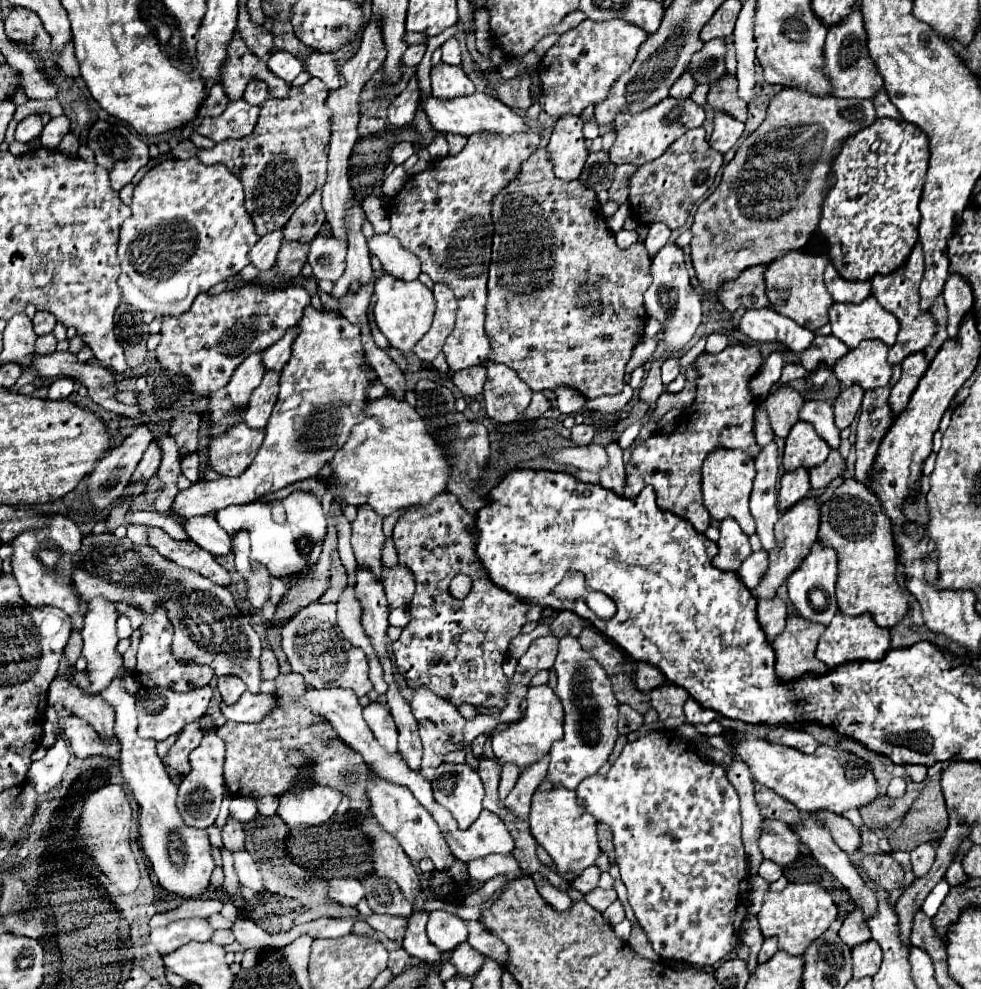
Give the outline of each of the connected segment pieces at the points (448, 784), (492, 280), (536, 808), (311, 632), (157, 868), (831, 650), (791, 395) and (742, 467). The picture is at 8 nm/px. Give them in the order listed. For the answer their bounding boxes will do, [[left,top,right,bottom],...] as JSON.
[[432,762,484,830],[486,148,652,398],[528,786,602,876],[282,602,372,696],[100,678,216,898],[816,614,890,670],[766,386,804,438],[702,448,754,534]]

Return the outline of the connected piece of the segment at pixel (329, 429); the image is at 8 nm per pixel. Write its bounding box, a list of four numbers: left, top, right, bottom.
[170,306,368,518]

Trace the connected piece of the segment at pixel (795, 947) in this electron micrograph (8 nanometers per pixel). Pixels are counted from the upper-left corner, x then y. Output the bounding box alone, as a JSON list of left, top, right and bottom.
[758,882,838,956]

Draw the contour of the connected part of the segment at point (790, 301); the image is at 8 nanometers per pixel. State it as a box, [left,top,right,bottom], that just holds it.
[764,250,834,332]

